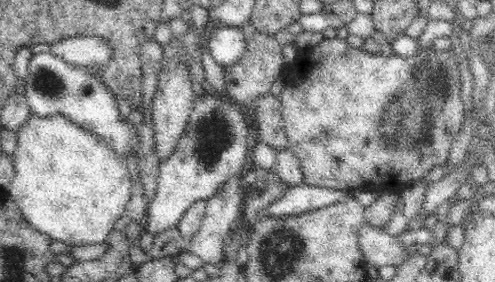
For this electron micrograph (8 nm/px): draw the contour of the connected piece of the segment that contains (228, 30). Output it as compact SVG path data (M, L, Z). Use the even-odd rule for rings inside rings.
M220 23L209 34L207 46L219 65L232 65L244 53L245 36L239 27Z

